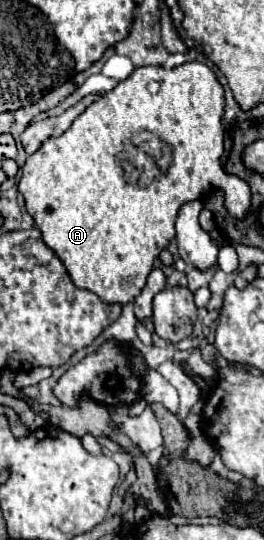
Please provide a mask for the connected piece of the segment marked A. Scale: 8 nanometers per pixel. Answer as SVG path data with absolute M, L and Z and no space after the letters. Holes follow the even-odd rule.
M187 62L171 70L161 66L141 66L111 92L99 96L75 118L67 132L57 138L47 138L35 154L27 156L19 180L19 192L23 194L27 212L41 230L45 244L61 258L77 288L91 290L107 304L121 306L133 302L141 294L159 252L175 238L175 218L179 208L191 200L203 200L207 192L225 192L225 186L229 186L229 174L221 168L225 136L223 112L223 88L209 66L201 62ZM141 130L151 130L163 142L173 146L169 172L147 188L129 186L117 160L123 142Z

